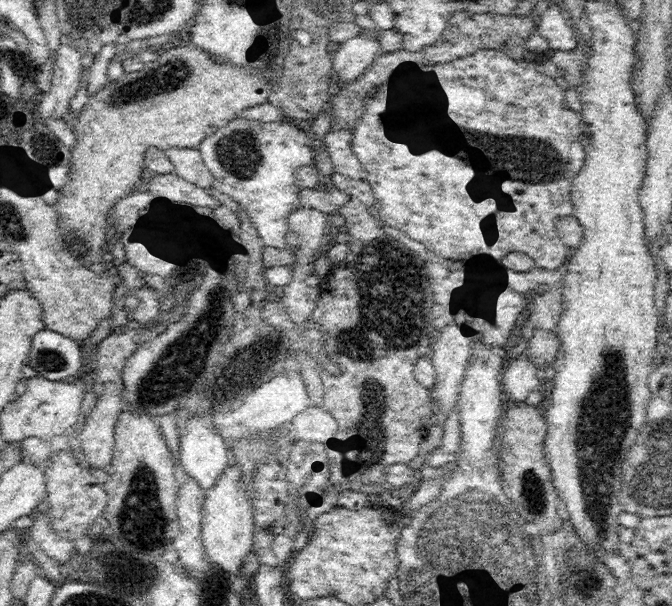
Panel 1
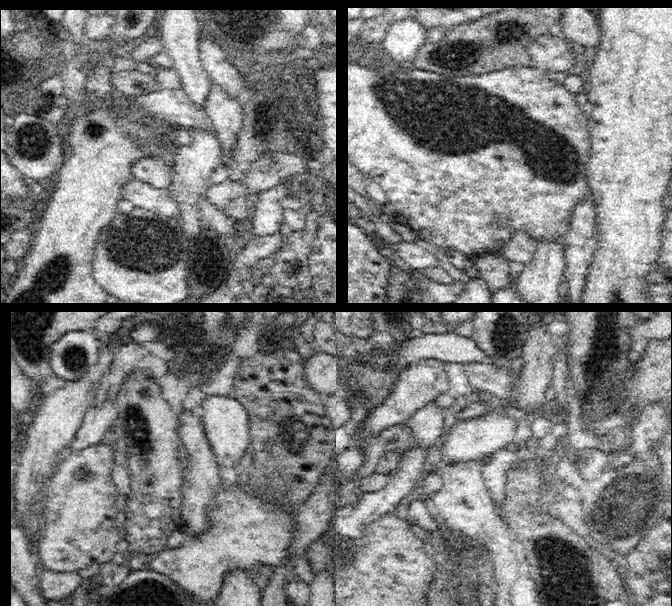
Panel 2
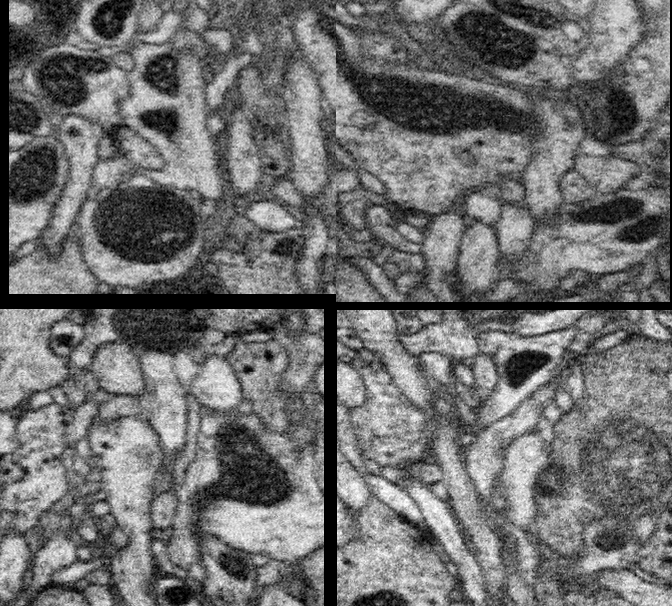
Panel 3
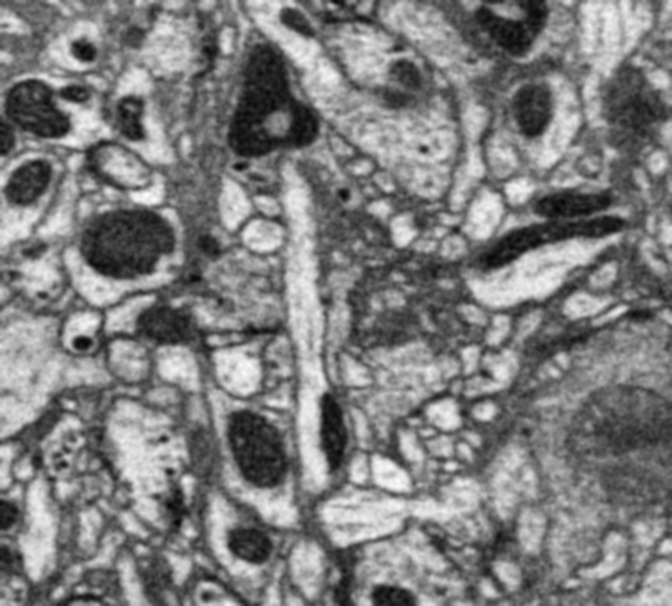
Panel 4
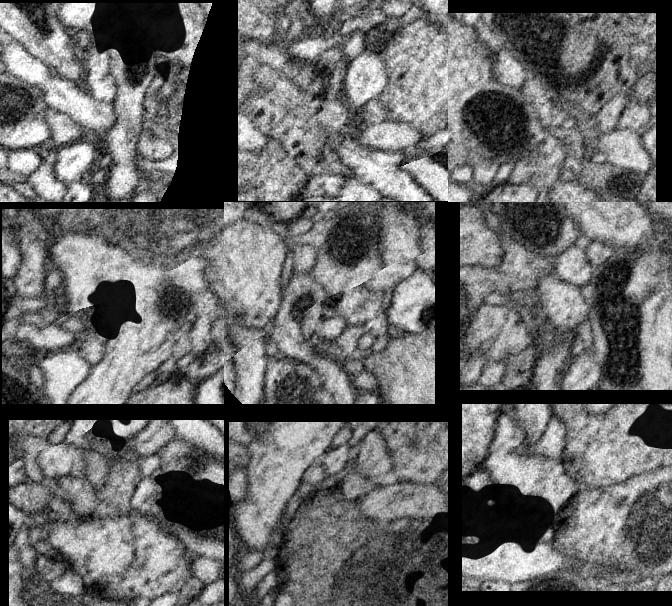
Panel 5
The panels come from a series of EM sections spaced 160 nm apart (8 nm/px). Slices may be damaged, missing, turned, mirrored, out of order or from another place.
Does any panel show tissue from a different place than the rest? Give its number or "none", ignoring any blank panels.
none

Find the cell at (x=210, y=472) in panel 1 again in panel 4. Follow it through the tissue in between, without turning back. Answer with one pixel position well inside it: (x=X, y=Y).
(x=240, y=370)

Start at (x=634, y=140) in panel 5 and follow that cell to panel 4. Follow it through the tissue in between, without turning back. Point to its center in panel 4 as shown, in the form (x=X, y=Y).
(x=235, y=206)

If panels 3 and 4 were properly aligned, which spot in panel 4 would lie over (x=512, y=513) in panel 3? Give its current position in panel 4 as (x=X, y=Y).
(x=521, y=498)

